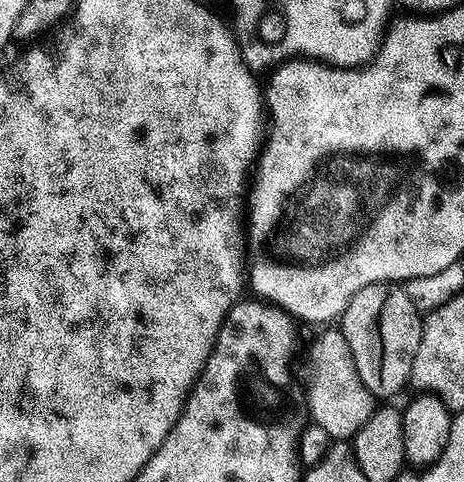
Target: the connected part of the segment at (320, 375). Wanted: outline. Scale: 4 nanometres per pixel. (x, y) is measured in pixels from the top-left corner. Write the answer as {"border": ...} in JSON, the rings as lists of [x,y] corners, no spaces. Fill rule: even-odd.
{"border":[[[327,327],[311,341],[307,349],[307,358],[303,361],[303,381],[307,384],[307,409],[311,412],[310,420],[314,424],[325,427],[328,438],[351,439],[355,432],[369,419],[369,415],[377,408],[377,398],[361,383],[361,375],[357,375],[357,363],[353,363],[353,351],[349,351],[349,343],[345,339],[342,328]]]}

